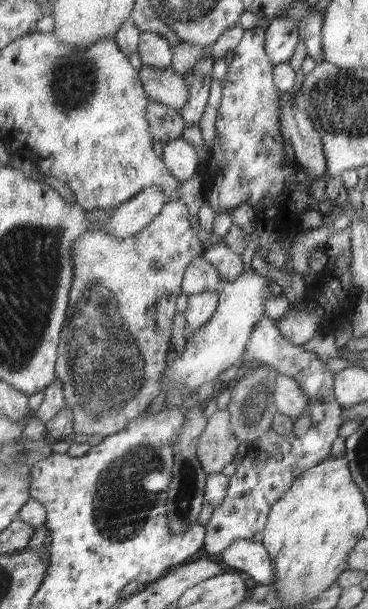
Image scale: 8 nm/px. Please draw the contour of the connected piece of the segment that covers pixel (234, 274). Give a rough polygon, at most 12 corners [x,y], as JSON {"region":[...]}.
{"region":[[222,237],[205,246],[201,257],[215,265],[226,282],[245,269]]}

